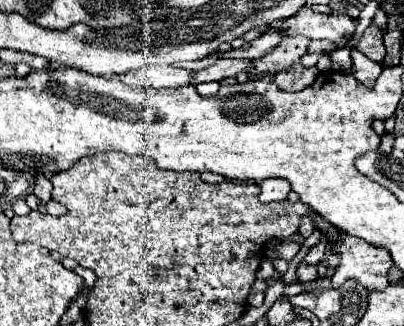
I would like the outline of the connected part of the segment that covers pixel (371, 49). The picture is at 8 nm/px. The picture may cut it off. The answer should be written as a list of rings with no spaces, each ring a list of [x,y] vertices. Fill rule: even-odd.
[[[370,25],[370,27],[362,33],[362,37],[358,39],[356,49],[358,49],[360,53],[364,53],[370,61],[380,63],[380,61],[384,59],[384,55],[386,55],[386,49],[384,49],[384,41],[382,41],[380,29],[378,29],[376,25]]]

